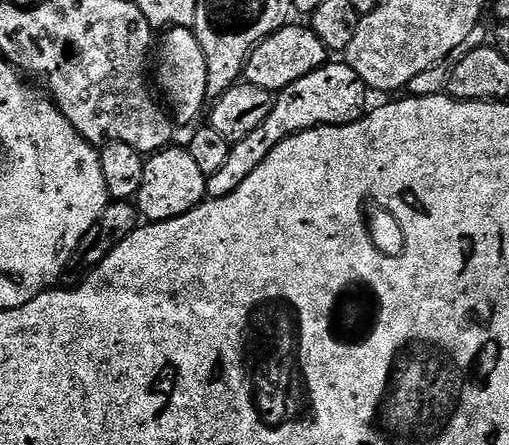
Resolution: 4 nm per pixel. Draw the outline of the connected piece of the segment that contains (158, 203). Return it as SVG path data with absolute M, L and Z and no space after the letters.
M169 145L163 151L147 156L142 173L142 189L138 189L134 202L148 223L165 223L182 217L205 202L208 194L208 176L198 169L198 164L187 149L176 146Z

